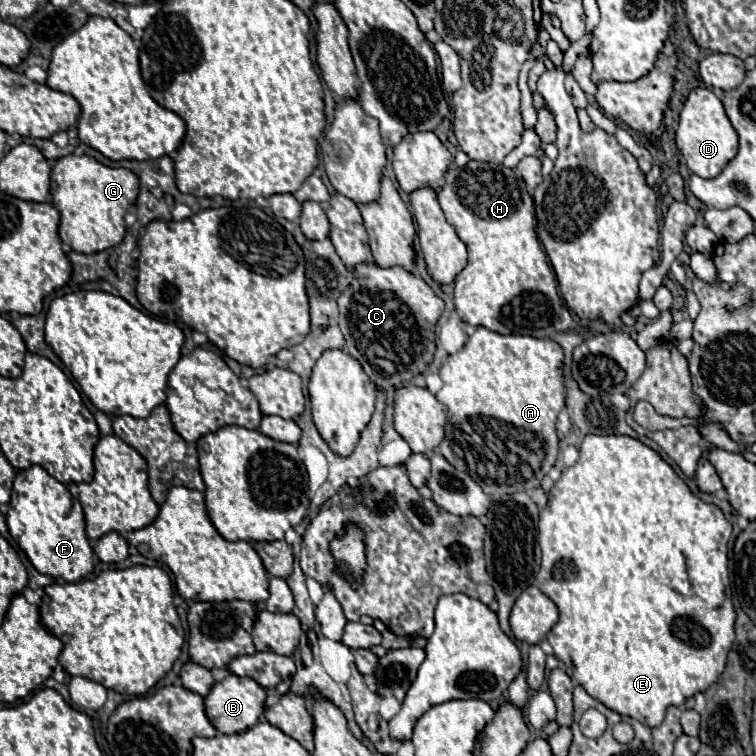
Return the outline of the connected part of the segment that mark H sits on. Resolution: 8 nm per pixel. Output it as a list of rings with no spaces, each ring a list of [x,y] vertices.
[[[467,162],[463,168],[451,164],[449,170],[445,172],[445,184],[441,186],[441,190],[437,192],[437,198],[439,198],[439,204],[441,204],[441,210],[445,212],[445,218],[449,224],[455,226],[457,230],[457,236],[463,240],[463,244],[467,246],[467,252],[469,252],[469,258],[467,258],[467,266],[455,276],[455,312],[459,314],[459,318],[471,326],[485,326],[487,330],[493,330],[497,334],[525,334],[525,336],[533,336],[533,338],[551,338],[555,332],[565,332],[565,330],[571,330],[575,328],[575,322],[569,314],[569,310],[563,306],[563,300],[557,292],[557,278],[555,278],[555,272],[553,268],[549,266],[547,262],[547,254],[543,252],[541,244],[539,244],[539,238],[535,234],[535,206],[533,206],[533,198],[531,194],[527,192],[525,188],[525,182],[521,180],[521,176],[517,176],[515,170],[511,168],[505,168],[505,166],[497,166],[497,168],[491,168],[487,162]]]

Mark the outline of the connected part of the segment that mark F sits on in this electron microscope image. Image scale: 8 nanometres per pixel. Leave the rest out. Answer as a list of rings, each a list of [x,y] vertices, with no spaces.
[[[41,466],[19,470],[7,506],[7,528],[19,548],[27,554],[37,572],[63,578],[65,582],[83,580],[93,572],[93,550],[85,536],[83,508],[69,494],[65,484],[49,476]]]

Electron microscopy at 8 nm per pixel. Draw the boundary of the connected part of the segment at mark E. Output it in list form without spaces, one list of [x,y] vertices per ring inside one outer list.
[[[587,434],[581,444],[581,458],[575,466],[565,468],[561,478],[549,490],[549,502],[541,510],[539,518],[539,546],[543,548],[541,570],[537,574],[537,586],[559,608],[559,620],[547,634],[554,655],[567,667],[575,668],[573,678],[589,692],[603,694],[603,704],[611,710],[619,708],[621,716],[631,716],[641,724],[655,728],[663,722],[669,706],[681,706],[685,698],[705,692],[721,676],[727,660],[727,652],[735,640],[731,638],[731,624],[735,624],[735,610],[730,597],[730,570],[728,547],[732,534],[731,524],[721,510],[713,504],[705,504],[687,488],[687,484],[673,472],[673,468],[649,446],[629,436],[593,436]]]

